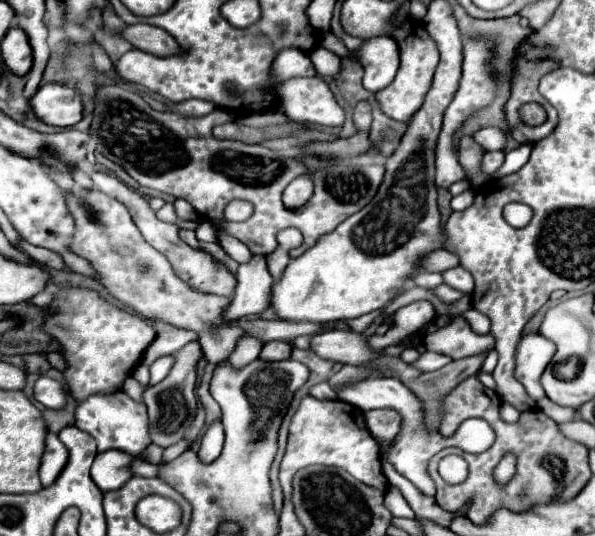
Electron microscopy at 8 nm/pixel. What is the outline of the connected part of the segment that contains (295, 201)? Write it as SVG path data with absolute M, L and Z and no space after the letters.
M300 176L292 180L284 190L284 204L288 208L302 206L312 196L312 180L308 176Z

